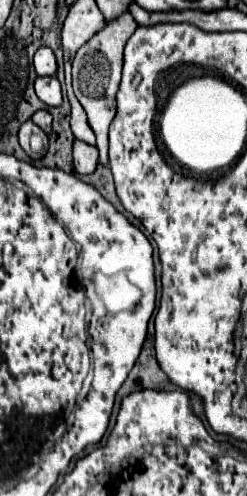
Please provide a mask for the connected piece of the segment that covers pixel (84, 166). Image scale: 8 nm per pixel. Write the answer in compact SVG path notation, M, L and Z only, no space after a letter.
M74 140L74 170L78 174L90 174L98 164L98 148L84 144L82 140Z

